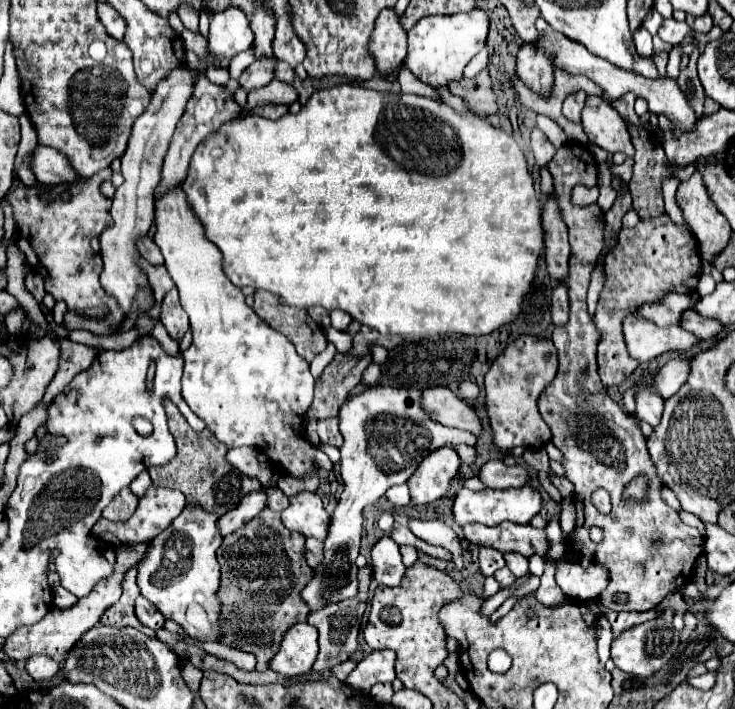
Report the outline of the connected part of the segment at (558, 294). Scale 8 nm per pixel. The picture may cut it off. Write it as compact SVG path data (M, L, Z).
M557 283L551 296L551 319L555 325L563 325L569 317L569 301L567 301L567 287L565 283Z

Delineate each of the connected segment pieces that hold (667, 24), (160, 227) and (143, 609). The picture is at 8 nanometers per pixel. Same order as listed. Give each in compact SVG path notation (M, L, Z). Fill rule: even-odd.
M665 19L661 29L659 29L659 37L665 41L665 43L671 43L671 45L677 45L683 41L685 35L689 35L691 29L685 21L675 21L675 19Z
M183 185L167 189L155 201L155 225L157 231L153 241L161 249L165 257L165 267L175 281L181 297L181 305L191 321L193 343L187 351L181 351L183 357L183 399L193 409L197 417L201 417L207 429L229 449L231 447L259 447L269 457L269 461L295 479L303 479L313 471L325 469L331 471L331 459L309 443L303 433L303 419L307 409L313 403L313 387L315 379L309 371L309 363L297 353L295 345L279 331L271 329L261 317L245 303L245 295L237 285L229 281L223 271L223 255L217 245L209 243L205 237L205 229L201 221L195 217Z
M137 597L137 601L135 601L135 615L137 615L137 619L143 625L147 625L151 629L163 627L163 621L165 621L161 611L149 599L145 599L145 597Z

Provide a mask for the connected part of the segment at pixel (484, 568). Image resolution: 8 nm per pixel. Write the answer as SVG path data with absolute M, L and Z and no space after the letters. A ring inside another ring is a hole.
M481 549L479 551L479 565L481 565L481 573L485 577L489 577L497 569L505 567L505 559L501 553L497 553L497 549Z

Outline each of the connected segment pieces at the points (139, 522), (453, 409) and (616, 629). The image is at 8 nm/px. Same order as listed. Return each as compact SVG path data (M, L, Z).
M149 487L147 489L147 495L139 501L139 507L137 511L127 519L127 521L105 521L105 519L99 519L95 525L93 525L93 535L95 537L101 537L105 533L113 533L119 537L119 541L123 545L139 545L139 543L149 543L151 539L155 539L161 531L165 531L173 519L185 509L185 497L181 491L173 491L173 489L161 489L161 487Z
M427 387L421 391L421 407L431 421L469 431L473 435L479 435L481 431L475 409L447 387Z
M655 607L651 611L645 611L645 613L633 613L633 611L605 611L605 617L609 619L611 623L611 631L613 631L613 637L617 639L623 631L639 625L639 623L645 623L645 621L651 621L655 619L659 613L662 613L664 609L662 607Z

